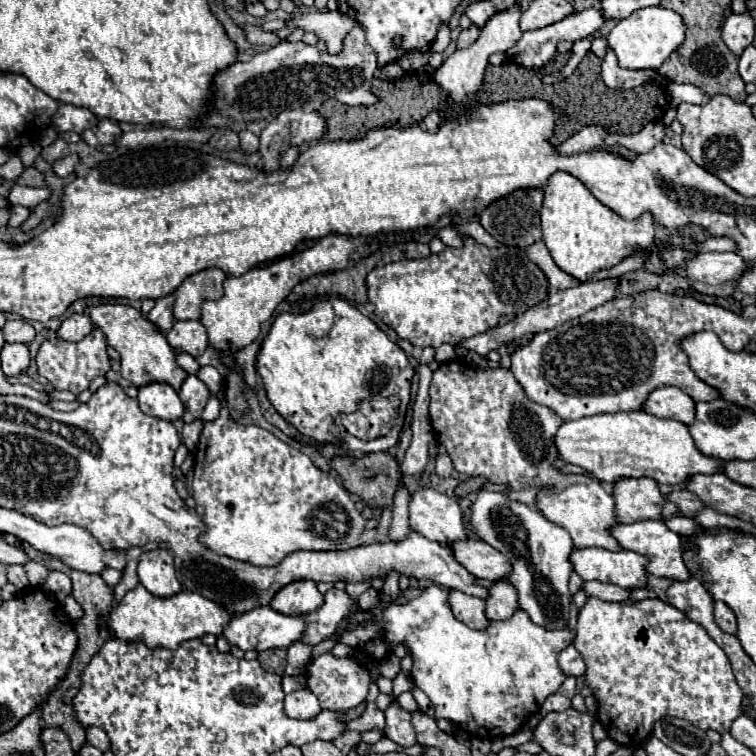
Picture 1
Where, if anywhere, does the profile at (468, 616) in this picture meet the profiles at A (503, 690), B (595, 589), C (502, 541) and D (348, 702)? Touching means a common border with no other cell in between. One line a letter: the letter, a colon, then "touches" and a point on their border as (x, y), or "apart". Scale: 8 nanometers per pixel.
A: touches (461, 620)
B: apart
C: apart
D: apart

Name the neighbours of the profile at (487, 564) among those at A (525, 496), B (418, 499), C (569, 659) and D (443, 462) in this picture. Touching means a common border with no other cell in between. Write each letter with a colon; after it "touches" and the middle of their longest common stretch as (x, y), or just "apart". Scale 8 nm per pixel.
A: apart
B: touches (458, 541)
C: apart
D: apart

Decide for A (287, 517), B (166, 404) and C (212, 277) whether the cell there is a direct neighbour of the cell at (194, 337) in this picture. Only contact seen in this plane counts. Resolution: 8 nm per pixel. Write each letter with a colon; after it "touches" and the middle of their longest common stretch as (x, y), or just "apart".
A: apart
B: apart
C: touches (187, 319)

